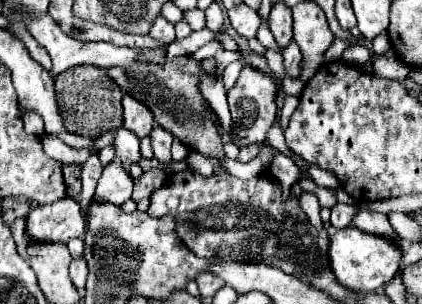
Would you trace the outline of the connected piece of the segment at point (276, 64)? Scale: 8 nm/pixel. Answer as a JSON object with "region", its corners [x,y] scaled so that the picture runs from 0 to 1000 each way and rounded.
{"region":[[[630,158],[626,171],[626,191],[635,197],[635,217],[649,243],[673,243],[673,217],[668,217],[668,178],[659,164],[645,164],[645,158]]]}

